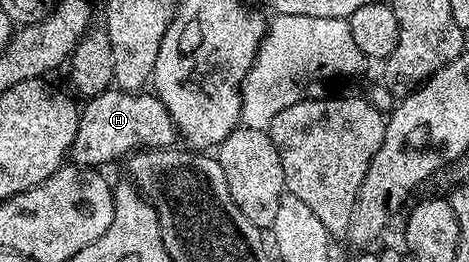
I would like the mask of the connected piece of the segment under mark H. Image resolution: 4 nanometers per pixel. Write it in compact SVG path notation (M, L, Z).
M117 87L105 89L81 106L76 127L76 139L68 157L73 164L103 167L109 161L125 158L139 149L168 149L179 140L164 102L150 91L127 91Z

